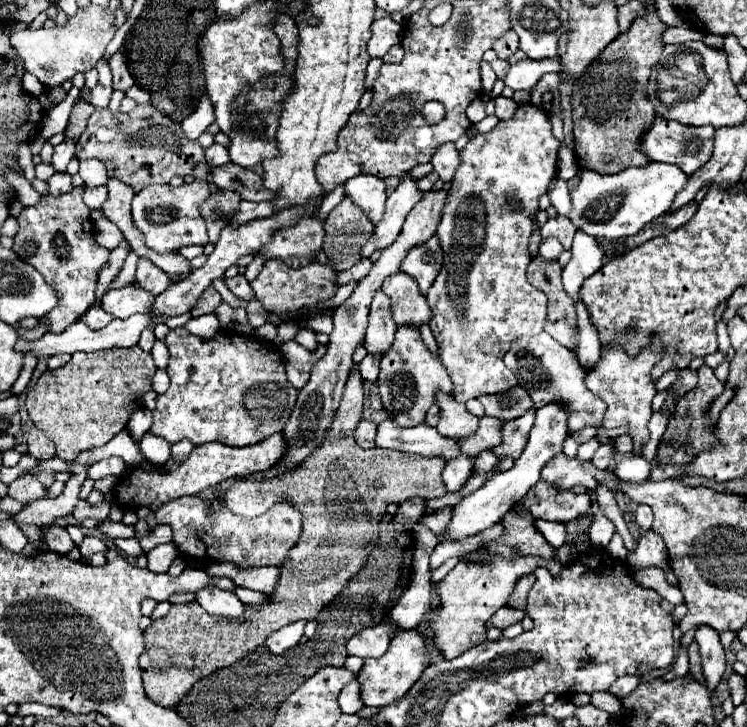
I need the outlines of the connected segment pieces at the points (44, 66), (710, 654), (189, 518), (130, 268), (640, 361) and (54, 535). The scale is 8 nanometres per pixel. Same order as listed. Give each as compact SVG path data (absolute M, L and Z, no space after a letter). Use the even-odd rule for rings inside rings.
M90 4L88 8L78 10L78 14L70 18L62 28L24 28L10 32L10 42L18 50L24 68L34 74L46 88L50 88L62 84L66 78L72 78L76 72L88 72L90 68L94 68L94 62L104 54L106 44L112 40L114 32L114 14L108 12L108 8Z
M704 624L704 626L696 628L694 638L700 644L702 668L704 668L708 688L714 690L724 674L724 668L726 668L726 654L724 654L724 646L720 644L720 632L714 630L712 626Z
M196 494L170 500L154 514L158 524L168 524L172 528L174 544L182 552L184 560L192 560L192 566L202 570L212 562L232 562L244 570L254 566L282 566L302 532L300 508L288 498L276 502L268 512L252 520L246 516L234 516L220 498L206 502Z
M133 250L130 251L127 256L120 274L117 276L116 280L112 283L111 288L117 289L127 286L136 280L136 269L138 263L138 256L134 253Z
M648 334L648 344L640 348L636 356L630 356L622 346L612 344L612 346L602 346L600 350L600 360L598 364L588 370L586 374L586 386L592 390L596 396L600 396L608 408L604 412L604 420L600 428L612 430L612 428L628 428L628 434L634 440L634 456L642 454L642 448L646 446L650 438L648 430L648 420L652 416L652 398L656 396L656 380L652 378L652 368L664 358L666 350L658 334Z
M52 526L46 534L46 542L48 542L48 550L56 552L56 554L70 554L70 550L76 548L76 544L72 542L72 538L68 536L68 532L64 528L58 528L58 526Z

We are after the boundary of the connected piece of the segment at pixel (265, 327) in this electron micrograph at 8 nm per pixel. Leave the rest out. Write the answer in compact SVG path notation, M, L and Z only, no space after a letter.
M266 322L266 324L262 324L260 328L256 328L256 334L258 334L262 340L274 342L276 336L278 336L278 326L272 324L272 322Z

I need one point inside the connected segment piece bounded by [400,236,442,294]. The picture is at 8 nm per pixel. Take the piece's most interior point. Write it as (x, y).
(423, 263)

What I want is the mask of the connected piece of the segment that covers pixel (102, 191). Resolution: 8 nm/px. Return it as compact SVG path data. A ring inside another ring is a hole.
M96 186L96 188L86 188L84 192L84 202L90 210L100 210L102 204L108 198L108 188L106 186Z

